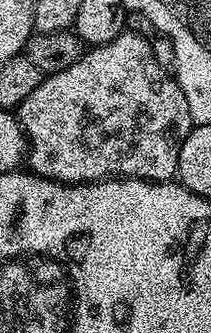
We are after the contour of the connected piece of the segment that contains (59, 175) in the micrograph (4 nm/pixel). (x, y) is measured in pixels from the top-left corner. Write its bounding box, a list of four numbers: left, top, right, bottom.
[18,32,193,182]

